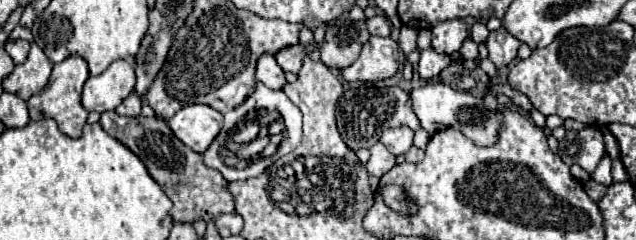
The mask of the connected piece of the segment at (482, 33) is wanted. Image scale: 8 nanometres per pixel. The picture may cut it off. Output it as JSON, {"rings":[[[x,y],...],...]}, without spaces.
{"rings":[[[476,22],[471,28],[470,36],[475,43],[481,44],[486,42],[489,33],[484,23]]]}

